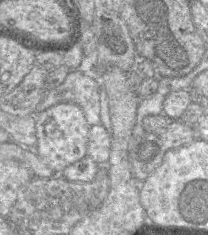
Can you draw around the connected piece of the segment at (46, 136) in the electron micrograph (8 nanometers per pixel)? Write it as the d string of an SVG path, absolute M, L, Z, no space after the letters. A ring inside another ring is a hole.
M72 102L57 103L35 117L39 157L57 174L87 155L90 125L81 107Z

